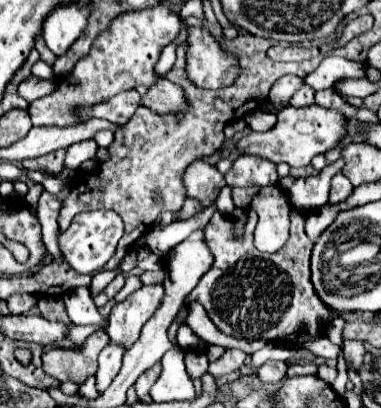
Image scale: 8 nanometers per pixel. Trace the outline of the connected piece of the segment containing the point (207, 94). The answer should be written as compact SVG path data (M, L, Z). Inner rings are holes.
M208 24L208 28L214 34L220 34L218 36L220 44L228 52L234 52L240 58L240 76L236 78L236 82L224 90L196 88L186 80L186 72L184 72L186 46L176 46L176 54L178 54L176 64L172 66L170 72L164 74L164 78L168 78L174 84L182 84L184 96L188 100L188 112L182 112L178 118L176 114L160 116L152 110L136 110L130 122L114 134L114 142L108 146L110 158L106 162L100 162L98 170L84 172L80 178L68 180L70 194L66 196L58 216L58 226L62 230L70 226L76 214L104 208L120 214L120 218L126 224L126 234L148 232L154 226L160 212L164 210L178 212L182 208L186 200L184 184L182 184L182 174L186 166L198 158L210 156L220 150L224 142L222 136L224 126L230 120L244 118L244 114L256 110L264 100L268 100L268 92L280 76L296 74L304 78L320 64L318 58L300 64L278 64L266 56L266 50L270 48L268 38L240 34L234 40L226 40L218 26ZM154 194L160 196L160 202L154 202Z

